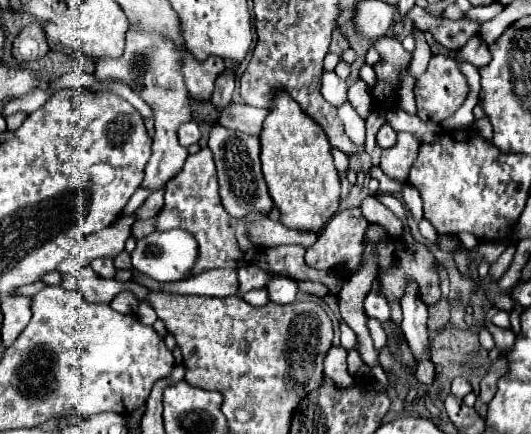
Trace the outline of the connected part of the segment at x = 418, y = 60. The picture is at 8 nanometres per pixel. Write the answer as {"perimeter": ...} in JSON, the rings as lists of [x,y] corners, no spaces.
{"perimeter":[[[415,32],[415,42],[417,42],[417,48],[415,48],[415,52],[413,52],[413,60],[411,60],[409,70],[411,70],[411,74],[413,74],[415,78],[419,78],[419,76],[425,72],[427,64],[429,64],[431,50],[429,50],[429,44],[425,42],[425,36],[423,36],[421,32]]]}

